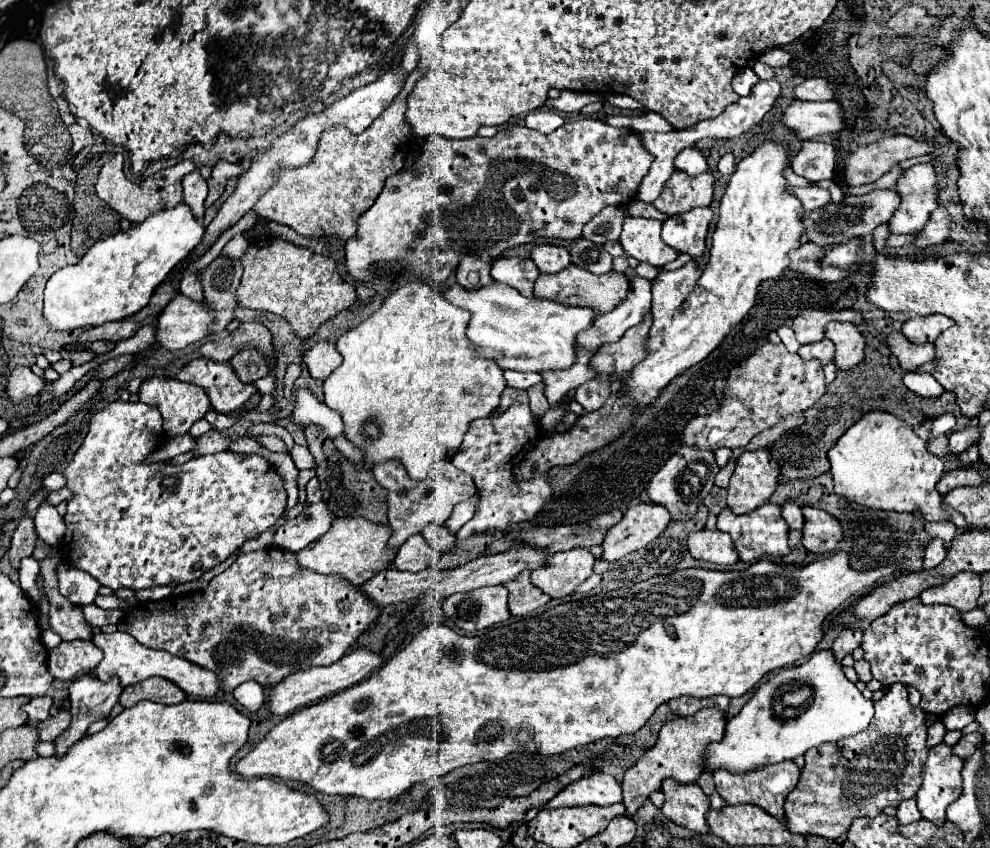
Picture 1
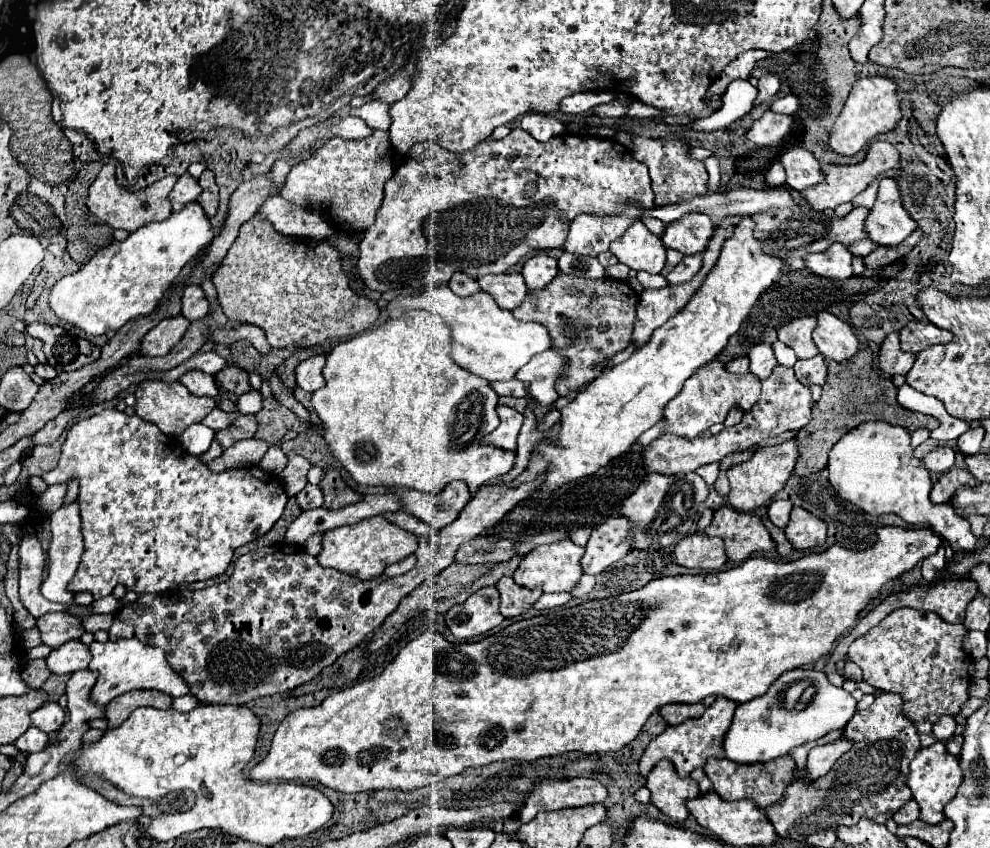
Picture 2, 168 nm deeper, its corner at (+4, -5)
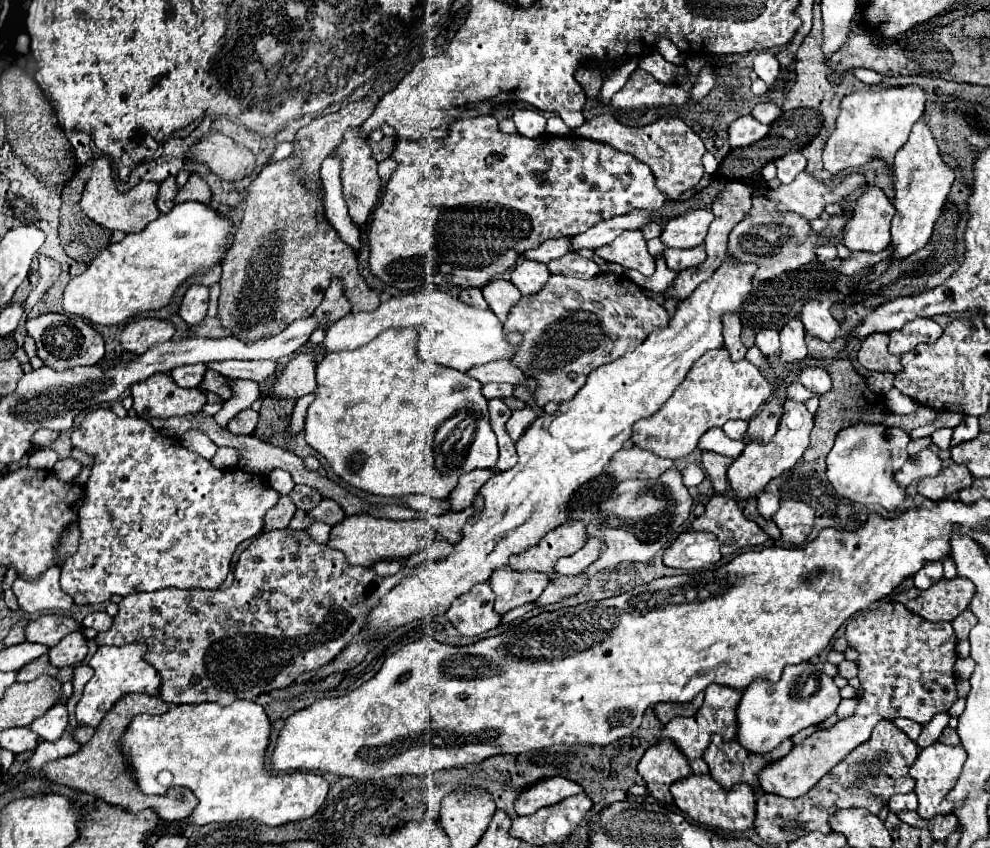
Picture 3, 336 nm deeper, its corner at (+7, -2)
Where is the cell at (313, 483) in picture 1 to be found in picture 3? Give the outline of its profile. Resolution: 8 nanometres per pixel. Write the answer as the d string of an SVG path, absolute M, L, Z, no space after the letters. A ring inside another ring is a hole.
M294 486L294 490L290 492L290 498L294 500L296 508L314 508L322 500L318 490L308 486Z

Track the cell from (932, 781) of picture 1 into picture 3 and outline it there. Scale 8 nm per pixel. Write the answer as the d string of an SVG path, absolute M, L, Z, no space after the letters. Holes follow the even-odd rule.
M940 742L930 744L920 750L918 760L910 768L912 778L916 780L916 796L918 796L918 814L926 820L938 814L952 814L954 802L946 800L946 758L948 762L960 762L964 758L964 746L946 746Z

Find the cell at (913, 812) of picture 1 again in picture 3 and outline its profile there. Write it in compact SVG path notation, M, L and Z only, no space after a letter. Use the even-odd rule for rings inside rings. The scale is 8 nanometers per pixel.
M908 792L908 794L896 794L888 800L888 808L890 812L898 814L902 810L916 810L918 808L918 798L914 792Z

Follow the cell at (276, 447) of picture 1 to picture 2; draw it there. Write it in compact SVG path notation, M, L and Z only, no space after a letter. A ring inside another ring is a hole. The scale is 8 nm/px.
M243 439L239 443L235 443L233 447L225 449L221 457L213 459L209 463L209 469L215 473L221 473L225 469L237 469L237 467L251 467L257 465L261 461L261 457L265 455L265 451L269 449L269 443L263 439Z

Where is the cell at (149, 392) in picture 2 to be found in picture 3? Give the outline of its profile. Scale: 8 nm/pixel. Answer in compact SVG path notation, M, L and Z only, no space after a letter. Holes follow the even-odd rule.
M152 374L132 384L134 410L140 418L170 418L196 414L206 404L200 388L178 388L168 374Z

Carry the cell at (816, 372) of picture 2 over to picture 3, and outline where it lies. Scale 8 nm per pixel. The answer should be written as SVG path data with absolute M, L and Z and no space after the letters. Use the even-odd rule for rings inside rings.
M800 368L798 370L798 380L806 388L810 388L816 394L826 394L832 388L832 380L826 370L822 368Z

